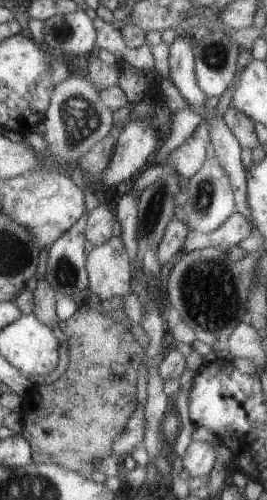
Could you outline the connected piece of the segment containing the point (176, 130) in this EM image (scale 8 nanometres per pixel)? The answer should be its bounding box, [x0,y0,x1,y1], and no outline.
[152,112,205,163]

